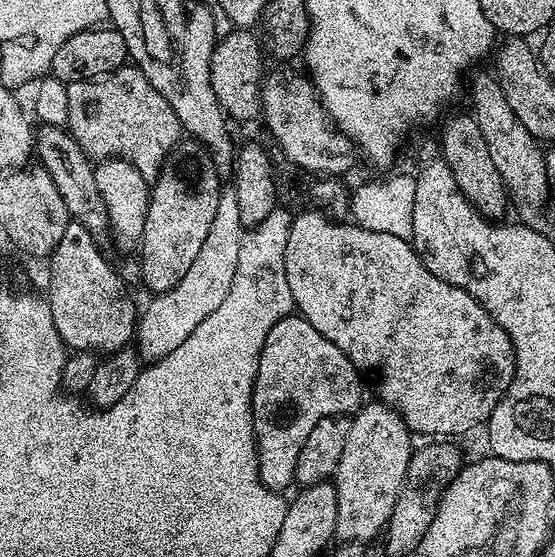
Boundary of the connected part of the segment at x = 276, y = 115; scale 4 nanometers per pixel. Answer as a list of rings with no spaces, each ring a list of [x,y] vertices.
[[[298,73],[265,74],[262,91],[261,120],[266,120],[270,133],[282,153],[294,165],[314,173],[310,175],[346,175],[354,165],[356,150],[339,129],[335,129],[309,76]]]

